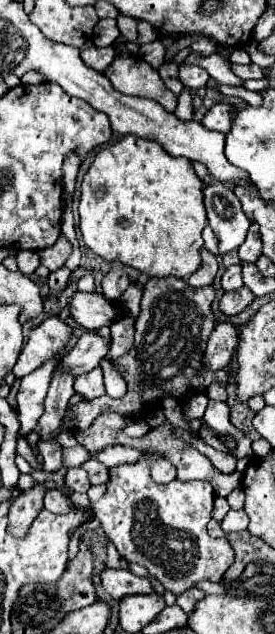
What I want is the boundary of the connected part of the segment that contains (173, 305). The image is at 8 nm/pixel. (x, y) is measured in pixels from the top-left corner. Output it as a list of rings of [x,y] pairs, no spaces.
[[[173,275],[169,277],[153,277],[147,281],[143,289],[143,299],[141,299],[141,313],[135,321],[137,333],[135,333],[135,345],[133,349],[115,361],[115,367],[123,367],[127,371],[125,381],[127,381],[127,395],[121,399],[111,399],[111,397],[97,397],[91,401],[83,401],[73,407],[69,415],[75,417],[75,423],[79,429],[89,429],[101,413],[115,411],[121,415],[143,415],[145,409],[149,409],[147,403],[159,401],[163,393],[171,393],[177,401],[187,401],[185,397],[189,393],[201,393],[209,387],[211,381],[219,381],[225,385],[229,371],[221,369],[215,373],[203,373],[201,379],[195,377],[199,365],[201,365],[201,355],[205,353],[207,339],[213,331],[215,319],[211,313],[211,303],[215,299],[213,287],[199,287],[191,289],[185,279],[177,279]]]

